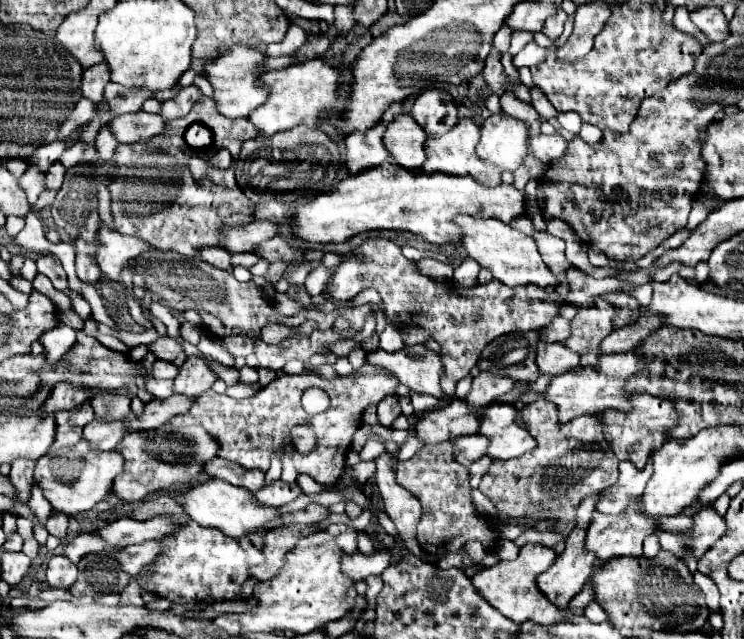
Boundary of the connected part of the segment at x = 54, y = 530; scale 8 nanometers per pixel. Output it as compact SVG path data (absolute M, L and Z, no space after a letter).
M52 515L46 523L46 529L48 529L50 535L54 535L58 539L64 539L66 533L68 533L68 521L70 519L66 519L66 515Z

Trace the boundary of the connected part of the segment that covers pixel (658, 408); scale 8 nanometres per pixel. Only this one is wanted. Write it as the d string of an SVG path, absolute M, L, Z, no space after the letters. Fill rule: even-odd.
M632 395L632 409L628 413L606 411L606 415L602 415L604 439L608 441L610 449L614 451L614 455L618 455L620 461L634 463L638 471L644 469L648 461L648 453L664 443L666 427L674 427L674 423L676 423L674 403L652 395Z

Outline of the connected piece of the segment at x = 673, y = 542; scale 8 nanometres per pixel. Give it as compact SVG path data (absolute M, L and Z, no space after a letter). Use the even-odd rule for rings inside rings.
M706 507L692 517L692 529L686 533L660 533L660 545L664 551L674 553L684 559L686 551L692 551L696 559L700 559L726 531L724 519L712 509Z

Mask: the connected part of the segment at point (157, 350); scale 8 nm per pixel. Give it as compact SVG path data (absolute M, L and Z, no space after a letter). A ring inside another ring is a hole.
M166 335L166 337L160 337L160 339L154 341L154 343L150 343L150 345L148 345L148 353L154 353L156 359L160 359L160 361L174 363L176 367L180 367L180 365L186 361L186 355L184 355L180 343L178 343L176 339L168 337L168 335Z

